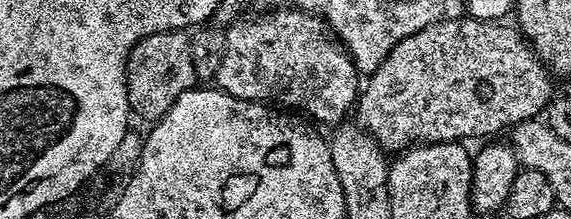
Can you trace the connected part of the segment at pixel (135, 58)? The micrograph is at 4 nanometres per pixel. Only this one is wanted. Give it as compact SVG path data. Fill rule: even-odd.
M185 30L161 31L144 37L130 50L130 56L126 62L126 92L130 102L130 110L135 116L149 121L162 119L168 109L186 91L195 90L198 79L198 68L194 66L194 54L190 48L191 36Z

